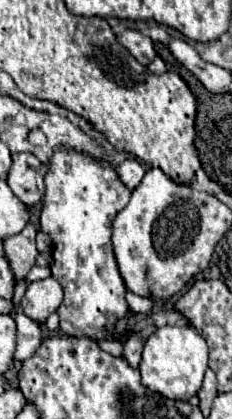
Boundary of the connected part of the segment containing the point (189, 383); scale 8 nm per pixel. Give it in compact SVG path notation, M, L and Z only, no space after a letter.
M166 325L156 329L142 351L142 361L140 361L140 373L142 373L142 383L168 397L168 399L180 399L188 401L192 395L198 393L204 371L208 369L208 345L206 341L196 333L192 327L176 327L176 325Z

